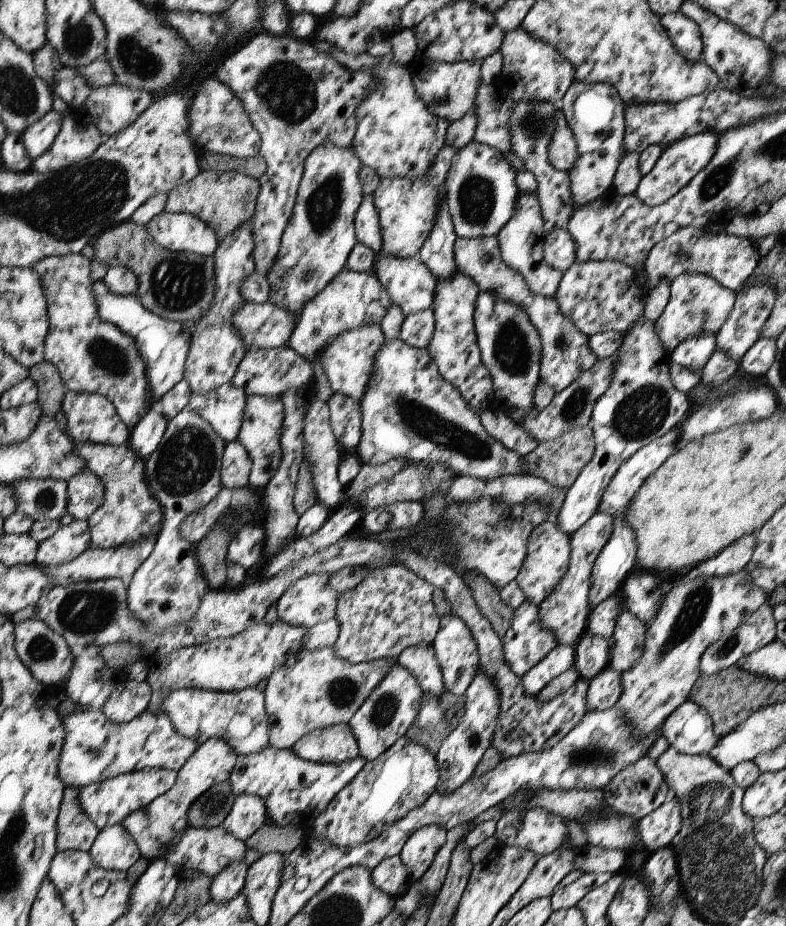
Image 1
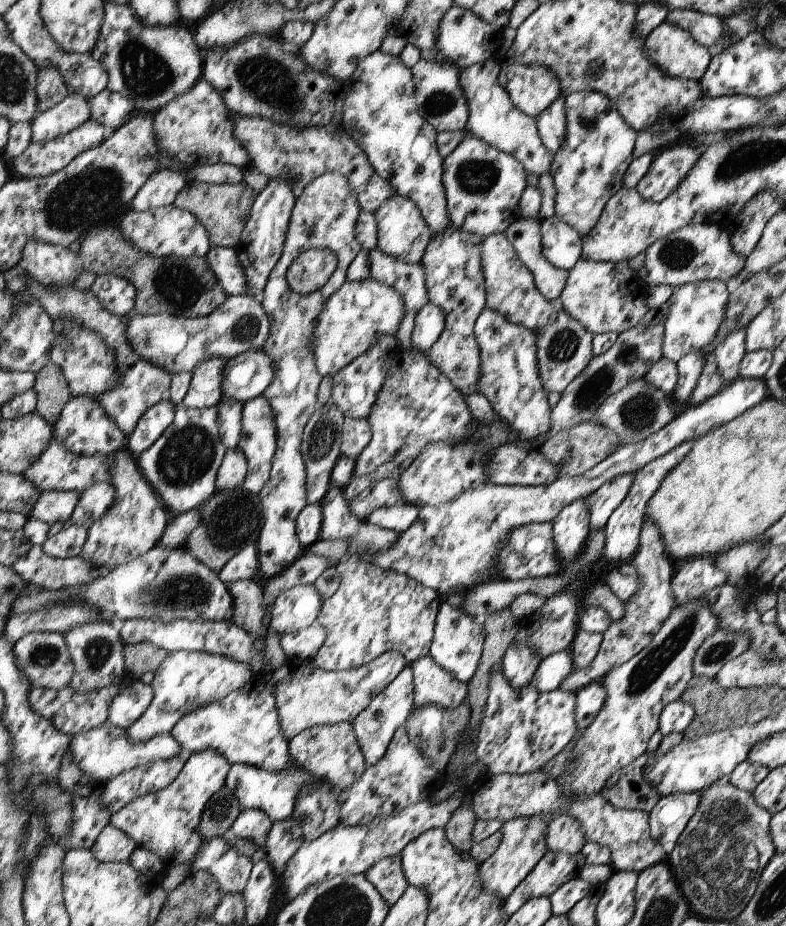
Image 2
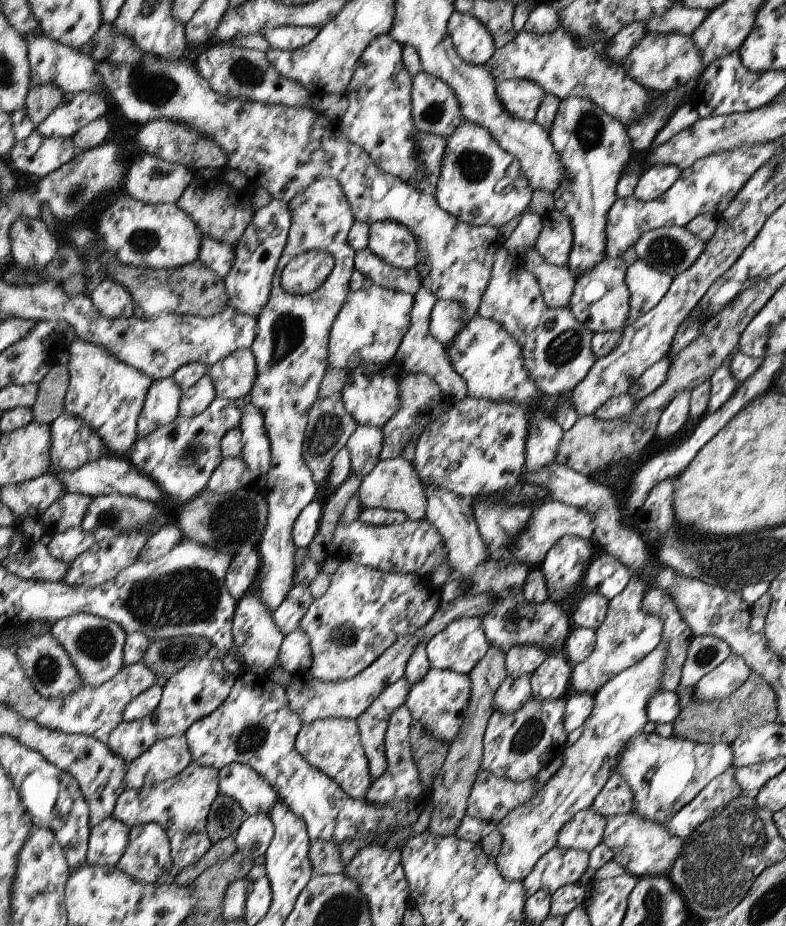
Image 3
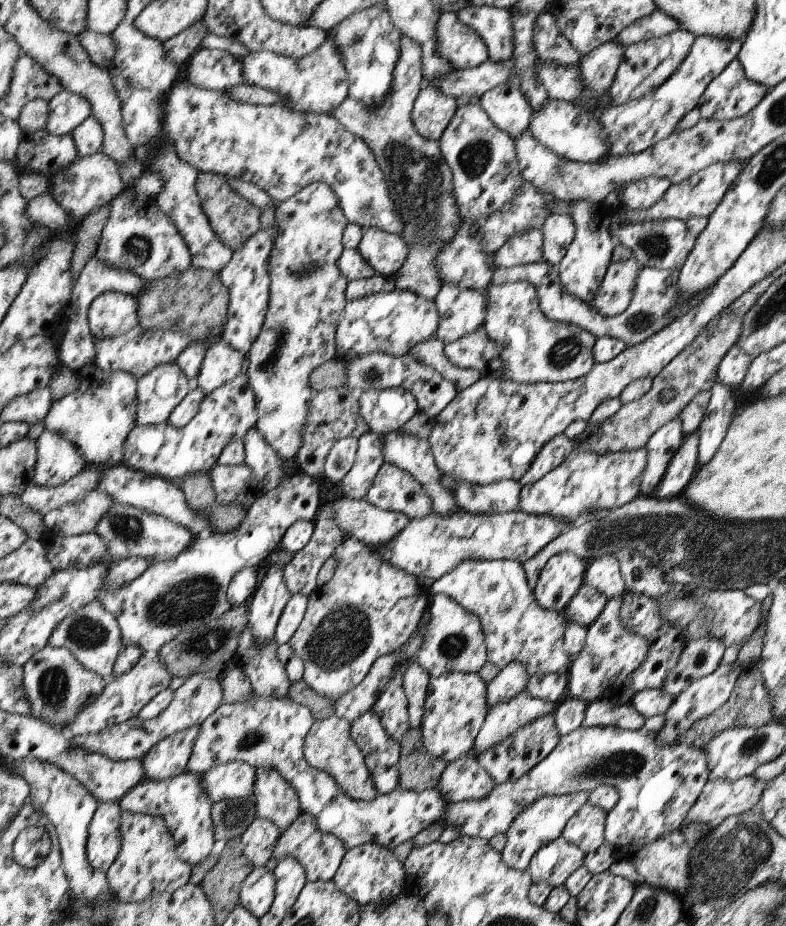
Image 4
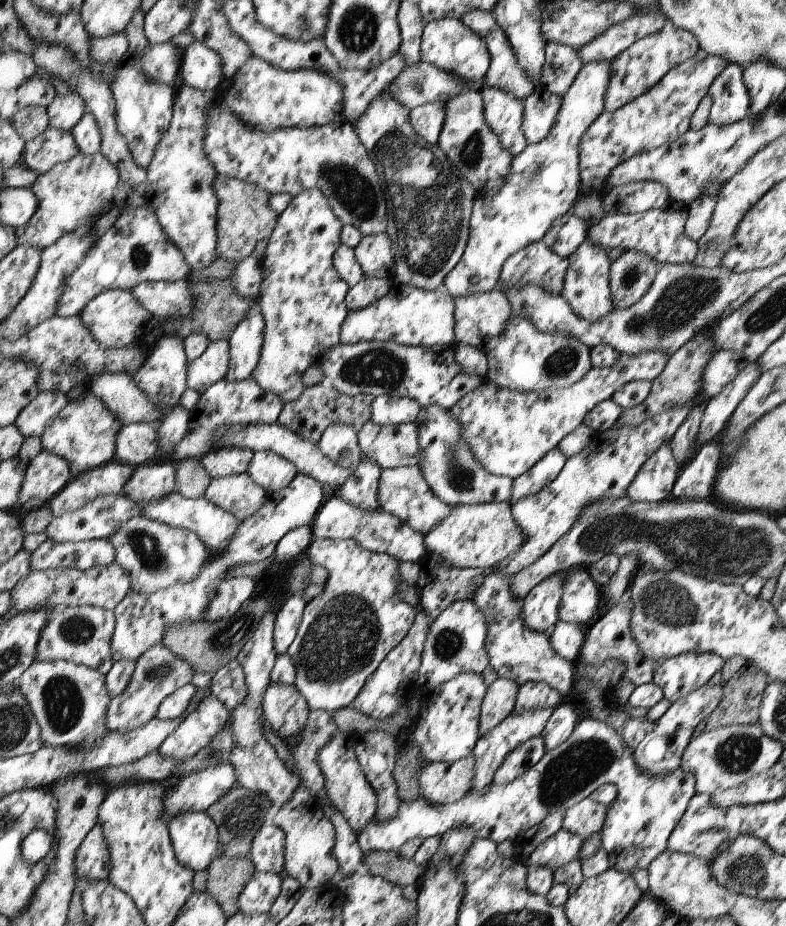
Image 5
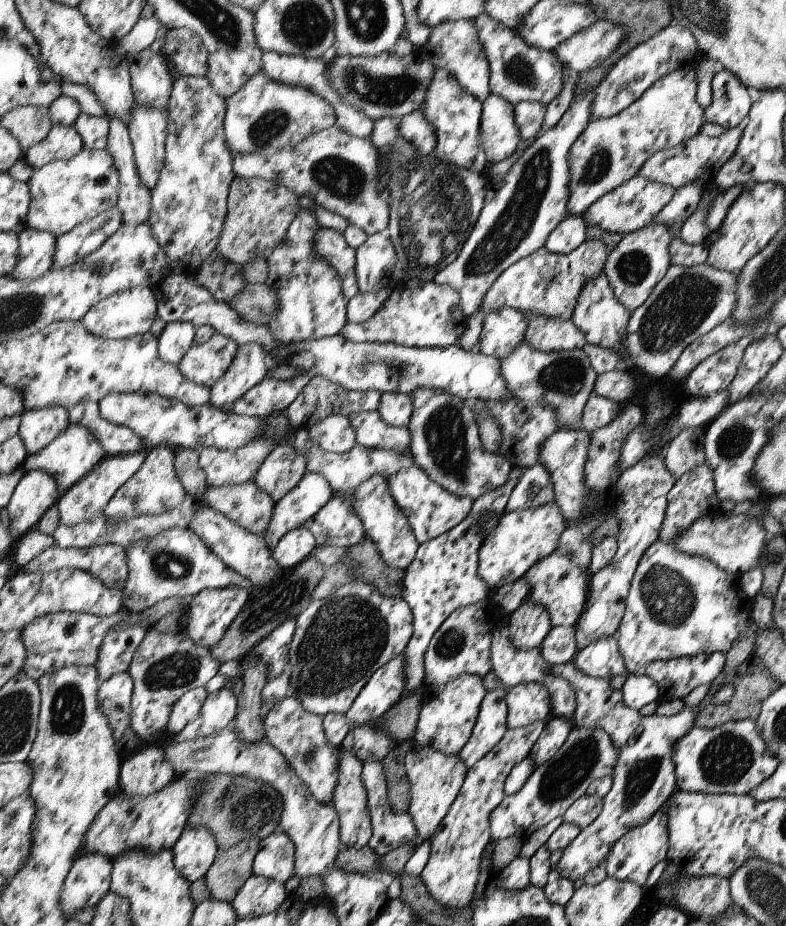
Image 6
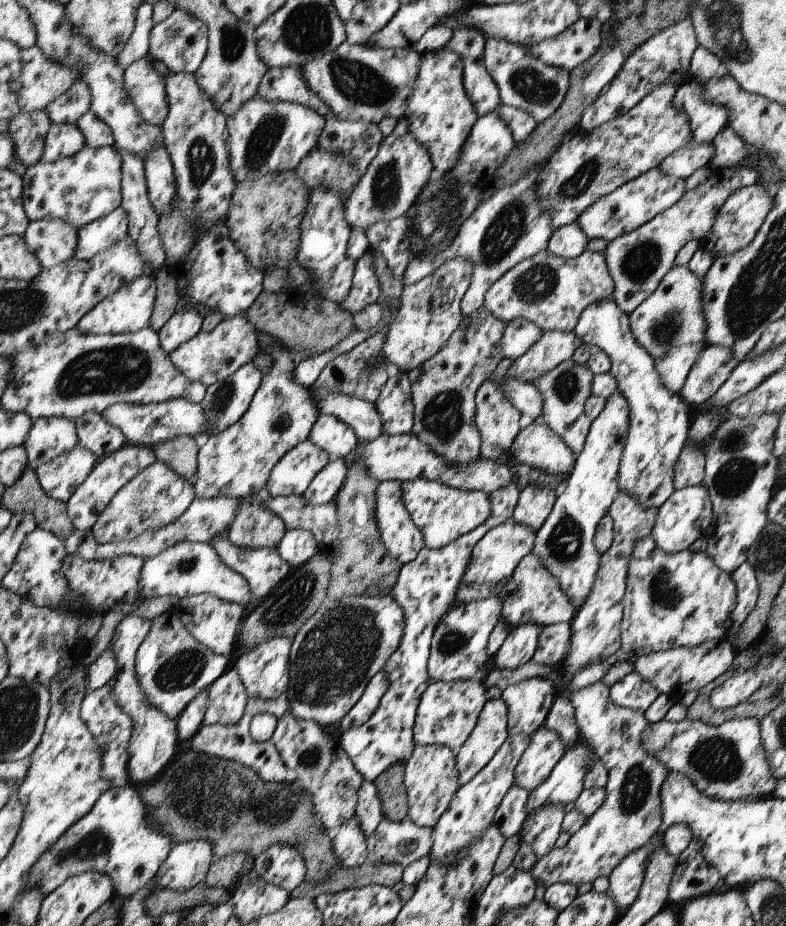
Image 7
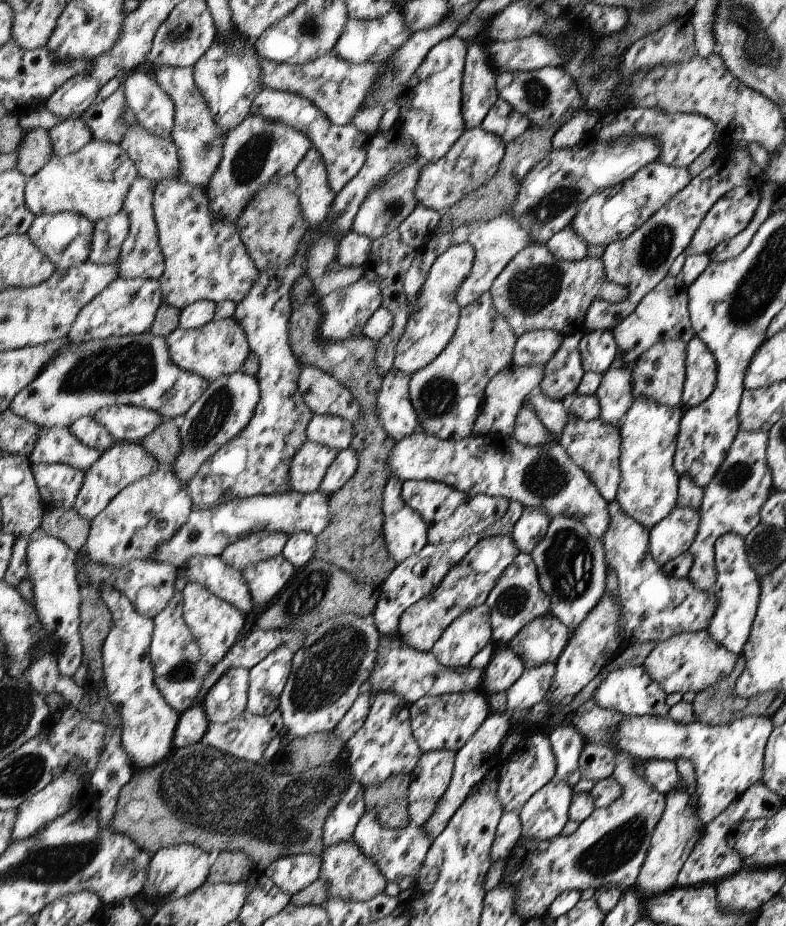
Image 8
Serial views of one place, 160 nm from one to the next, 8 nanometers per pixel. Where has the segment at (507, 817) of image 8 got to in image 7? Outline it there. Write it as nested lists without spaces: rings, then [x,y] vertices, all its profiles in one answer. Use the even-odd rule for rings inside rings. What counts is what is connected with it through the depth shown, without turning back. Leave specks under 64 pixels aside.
[[[512,785],[506,797],[503,798],[494,822],[498,824],[504,838],[507,840],[519,834],[527,823],[527,800],[529,790]]]

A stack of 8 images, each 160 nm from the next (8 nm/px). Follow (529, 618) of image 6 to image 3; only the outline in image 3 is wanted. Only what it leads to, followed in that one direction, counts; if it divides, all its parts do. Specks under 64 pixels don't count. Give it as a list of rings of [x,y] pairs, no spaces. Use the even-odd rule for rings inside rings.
[[[567,536],[558,540],[539,566],[550,600],[562,603],[585,576],[586,562],[592,558],[591,540]]]

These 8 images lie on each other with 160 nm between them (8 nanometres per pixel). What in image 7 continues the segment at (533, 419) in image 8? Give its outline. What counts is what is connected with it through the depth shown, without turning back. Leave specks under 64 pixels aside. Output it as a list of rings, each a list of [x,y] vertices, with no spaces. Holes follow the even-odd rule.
[[[542,418],[534,419],[533,422],[526,426],[524,429],[520,429],[518,436],[514,440],[514,444],[511,445],[510,454],[514,454],[514,456],[521,463],[528,463],[530,466],[538,467],[539,469],[544,469],[549,473],[554,473],[555,475],[562,475],[565,480],[563,484],[556,490],[559,494],[564,490],[564,484],[566,484],[566,480],[568,480],[568,476],[570,476],[570,472],[574,466],[574,462],[576,460],[576,454],[574,451],[564,442],[563,438],[560,438],[559,434],[556,434],[555,430],[552,430],[543,420]]]

